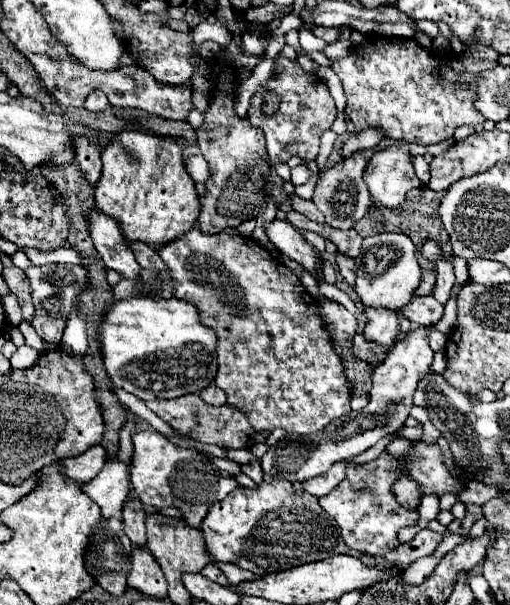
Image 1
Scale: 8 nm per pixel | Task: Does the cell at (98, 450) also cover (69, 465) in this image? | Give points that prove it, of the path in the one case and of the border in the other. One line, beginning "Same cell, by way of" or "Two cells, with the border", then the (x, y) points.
Same cell, by way of (83, 460)

